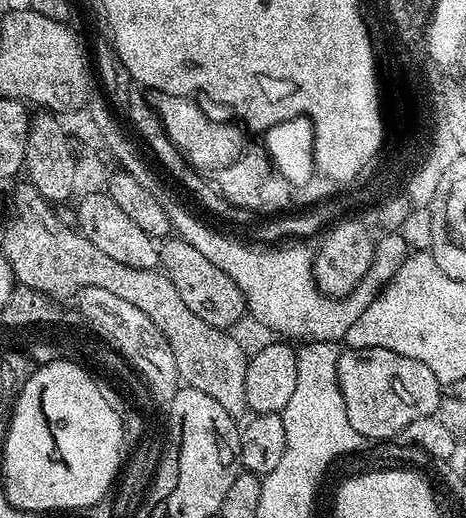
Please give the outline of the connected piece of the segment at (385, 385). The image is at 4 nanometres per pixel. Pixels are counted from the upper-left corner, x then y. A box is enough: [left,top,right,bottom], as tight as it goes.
[337,348,443,442]

